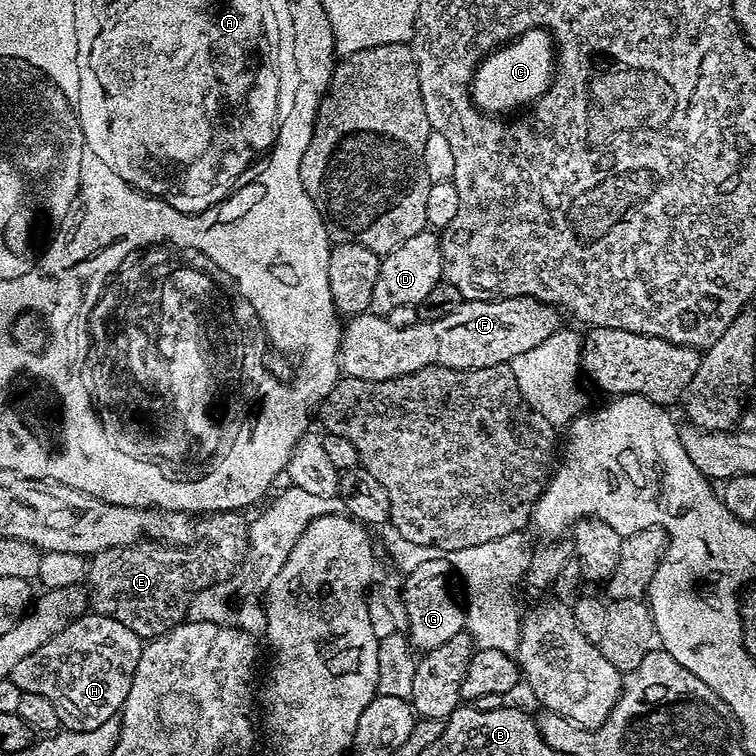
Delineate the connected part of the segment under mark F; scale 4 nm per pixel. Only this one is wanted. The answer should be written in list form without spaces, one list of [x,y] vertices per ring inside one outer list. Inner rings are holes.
[[[510,296],[491,300],[465,300],[446,318],[426,320],[405,329],[392,326],[387,318],[375,314],[351,317],[343,325],[340,334],[340,369],[344,376],[363,380],[389,380],[406,374],[414,374],[430,366],[443,368],[489,368],[495,364],[507,364],[518,354],[526,354],[533,346],[546,342],[550,334],[560,331],[561,313],[551,304],[543,304],[532,296]]]

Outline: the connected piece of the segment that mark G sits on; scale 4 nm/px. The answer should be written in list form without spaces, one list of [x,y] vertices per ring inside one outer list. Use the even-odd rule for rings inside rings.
[[[436,558],[440,560],[424,560],[412,573],[408,572],[404,577],[404,600],[406,606],[406,618],[408,619],[408,627],[406,629],[407,639],[410,641],[413,649],[420,648],[421,653],[434,650],[438,646],[442,646],[442,642],[450,642],[450,638],[454,638],[454,634],[465,631],[466,628],[466,612],[463,607],[460,608],[452,601],[452,596],[448,593],[448,572],[450,576],[450,565],[447,559]]]

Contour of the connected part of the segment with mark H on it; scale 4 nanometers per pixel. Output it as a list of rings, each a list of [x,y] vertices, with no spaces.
[[[79,616],[62,634],[54,634],[46,646],[38,646],[34,654],[26,654],[14,666],[10,679],[21,692],[42,694],[54,702],[61,725],[70,731],[93,730],[121,711],[130,694],[142,637],[130,626],[109,616]]]

